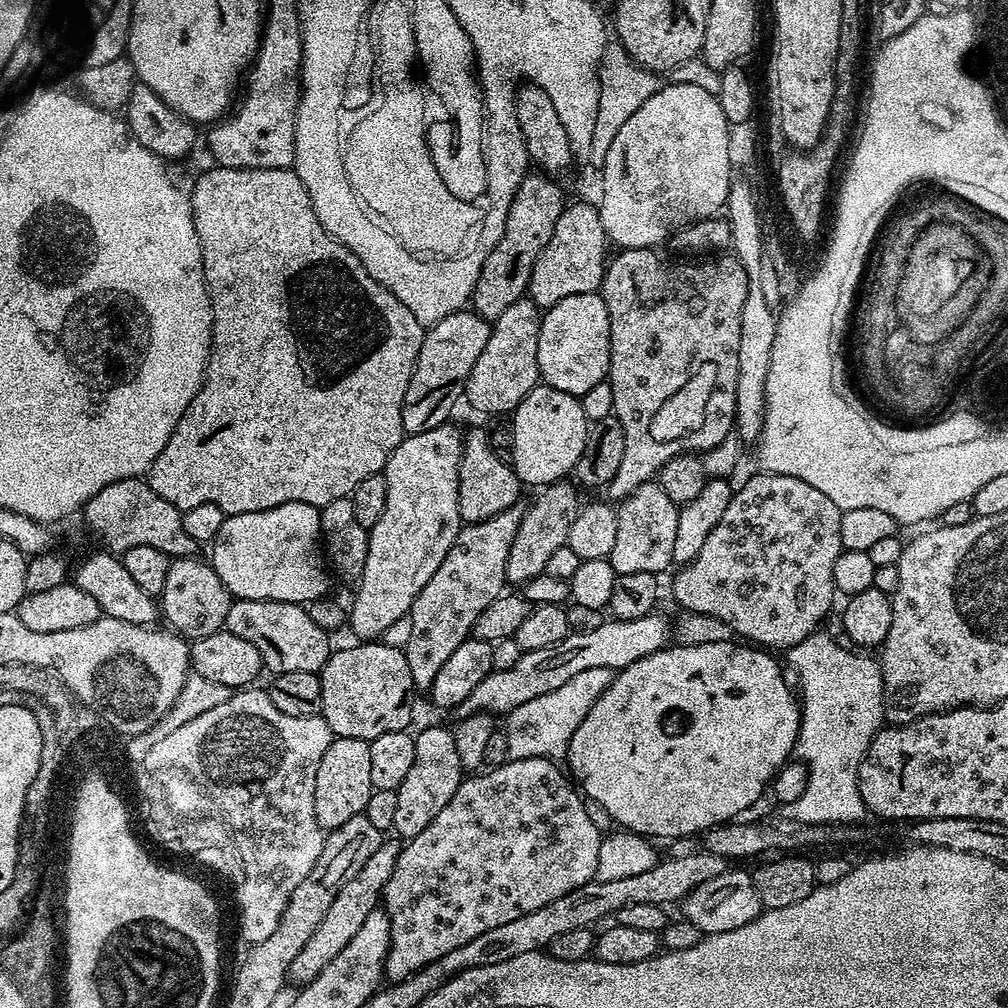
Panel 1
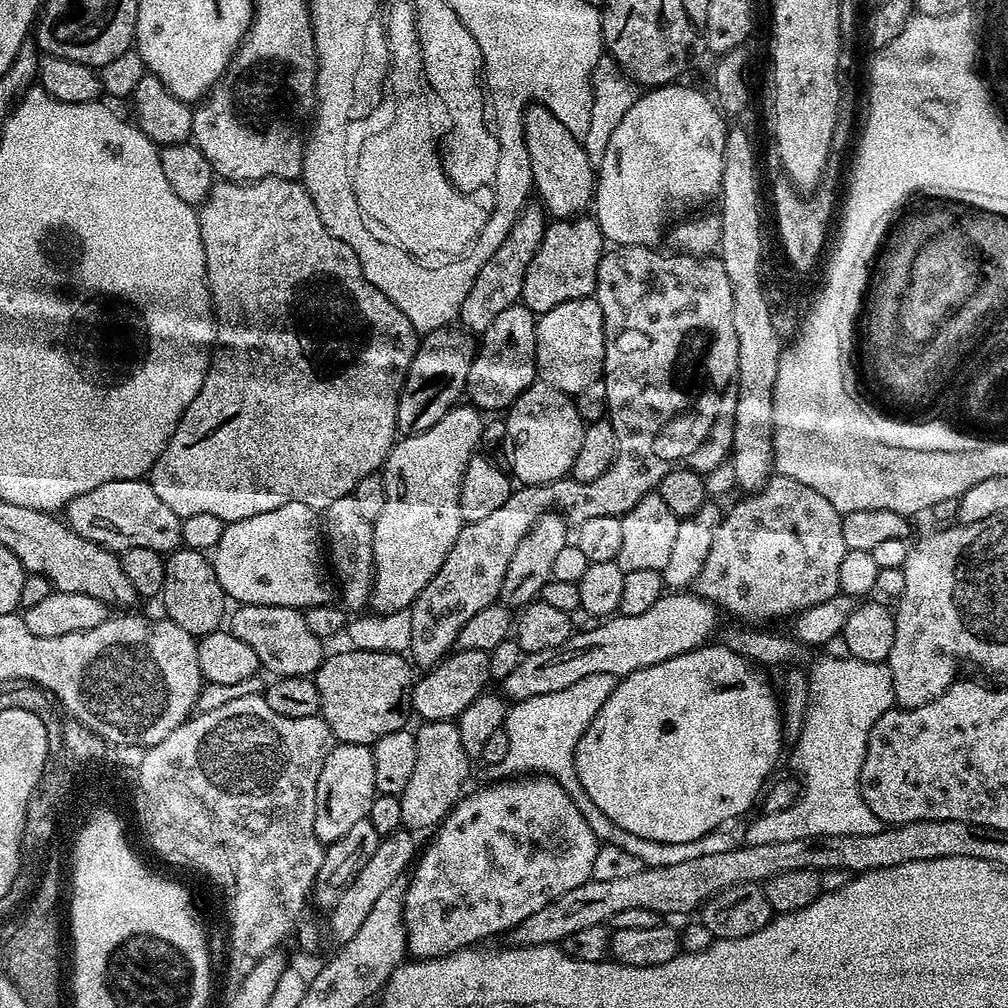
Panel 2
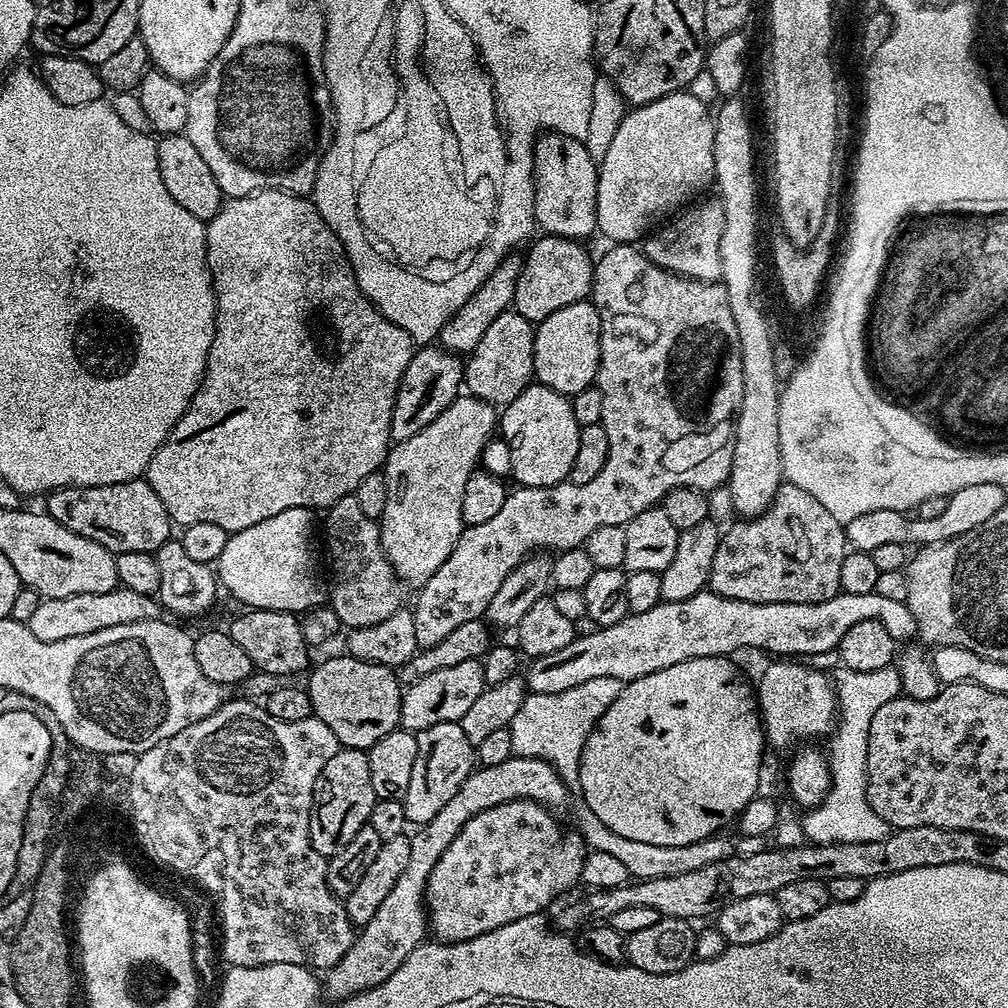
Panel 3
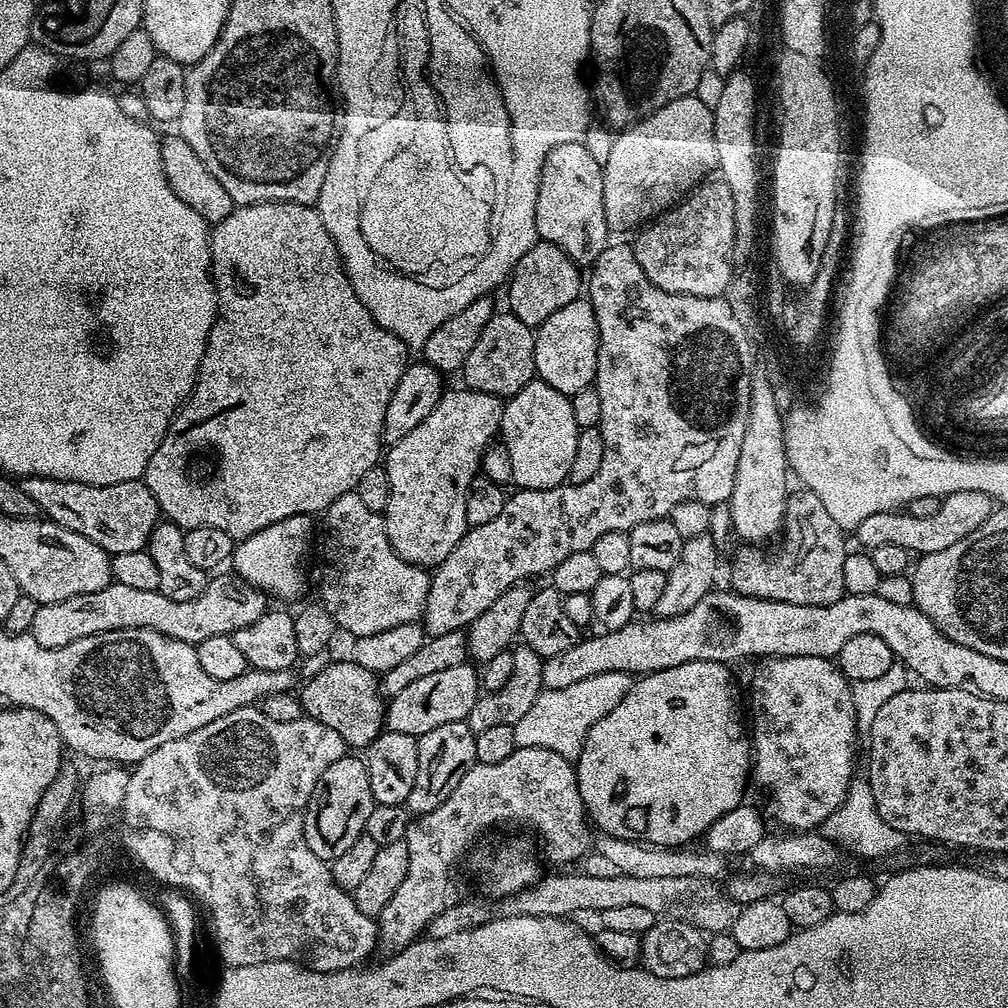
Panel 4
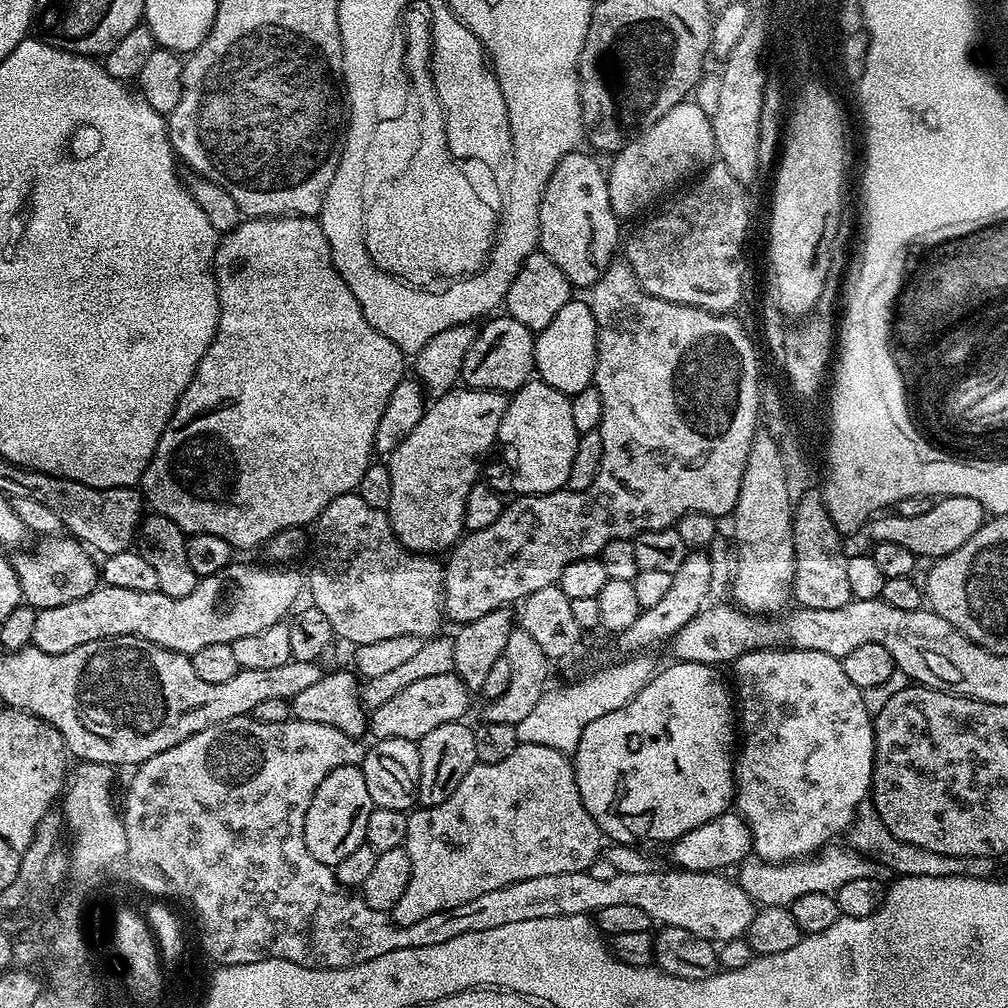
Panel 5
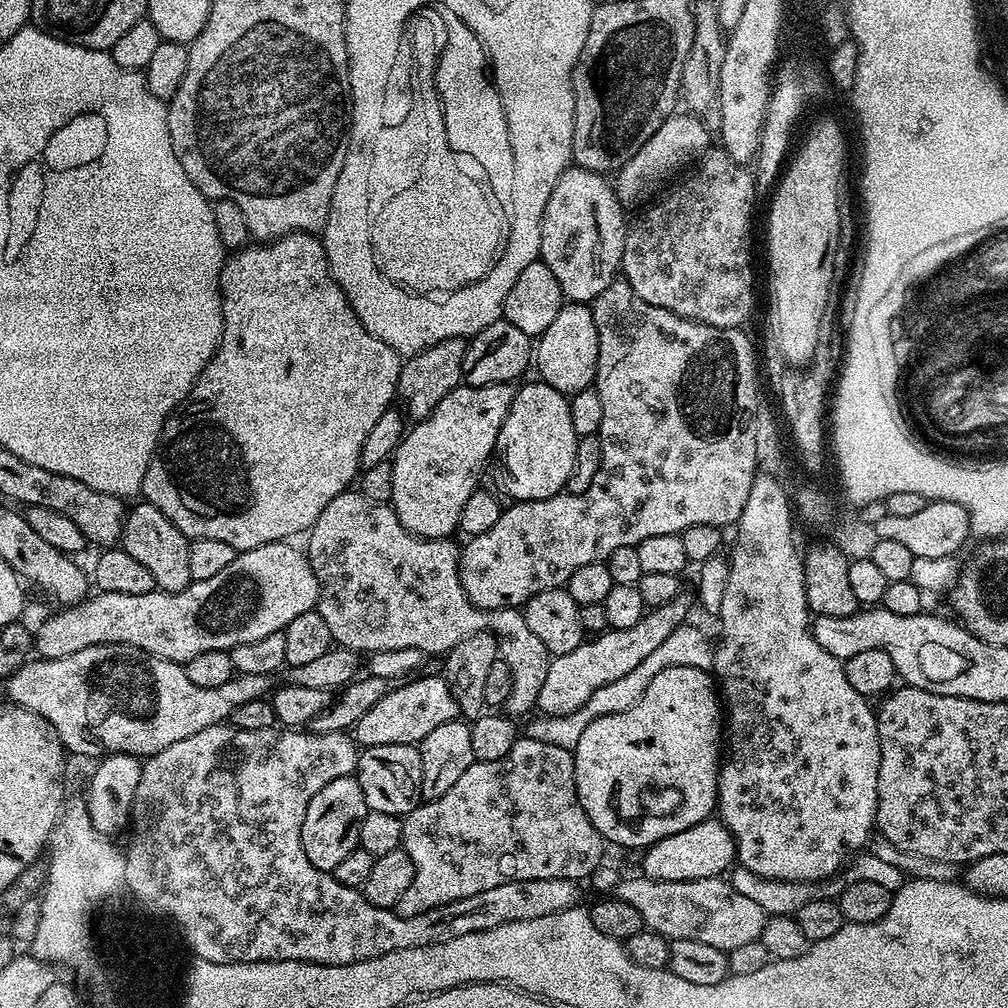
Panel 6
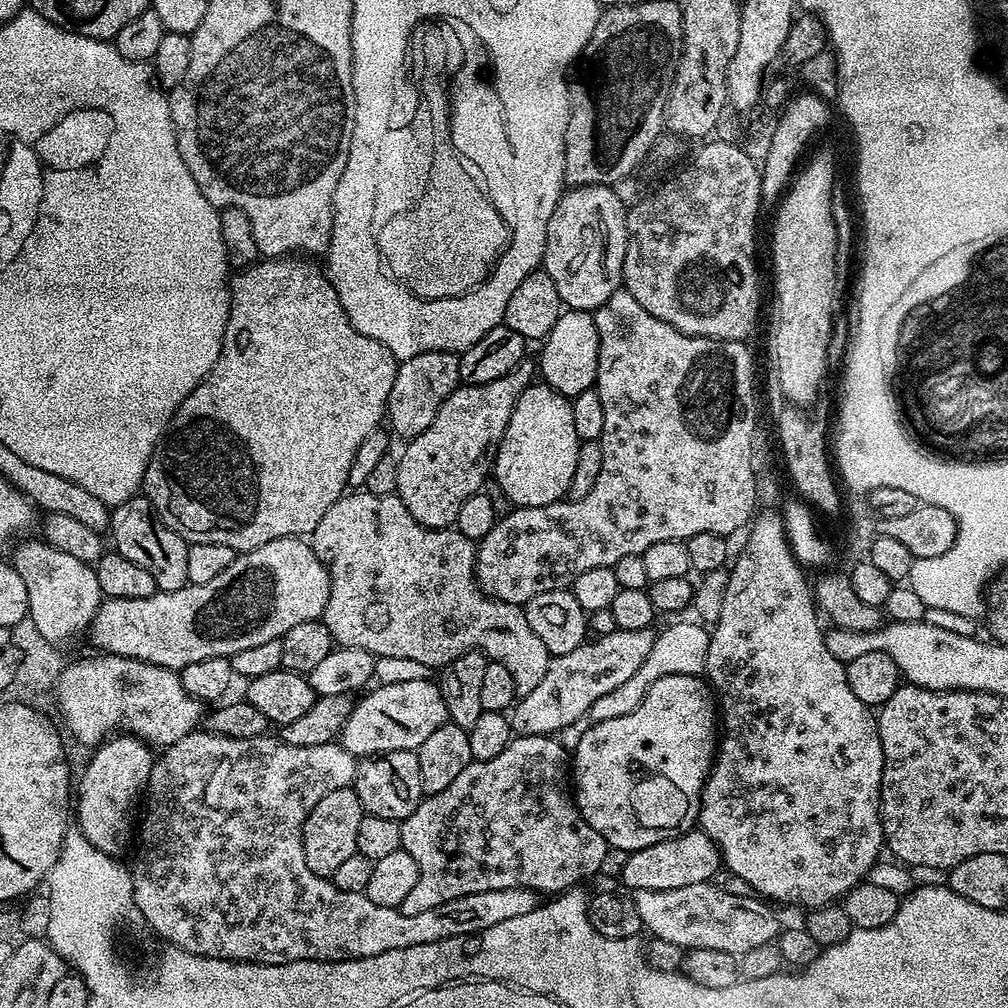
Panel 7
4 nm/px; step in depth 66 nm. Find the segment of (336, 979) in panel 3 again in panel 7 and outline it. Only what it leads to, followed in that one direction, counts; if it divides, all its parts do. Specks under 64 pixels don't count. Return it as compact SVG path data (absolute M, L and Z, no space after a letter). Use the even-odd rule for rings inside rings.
M517 735L507 744L505 750L497 757L488 760L473 761L468 764L461 774L458 774L450 786L445 790L439 791L438 794L427 796L421 799L418 807L414 812L401 821L400 829L402 830L401 847L404 852L414 858L418 864L418 882L414 882L414 890L406 894L406 899L400 903L399 910L402 914L419 914L422 910L431 910L433 906L442 906L442 902L450 902L450 898L462 898L466 894L478 894L482 890L510 890L511 888L529 888L531 892L545 894L559 894L567 892L581 883L580 879L591 878L605 867L604 859L610 853L610 845L604 841L602 834L594 830L582 818L580 807L576 805L571 787L570 787L570 754L569 751L562 747L559 739L551 735Z

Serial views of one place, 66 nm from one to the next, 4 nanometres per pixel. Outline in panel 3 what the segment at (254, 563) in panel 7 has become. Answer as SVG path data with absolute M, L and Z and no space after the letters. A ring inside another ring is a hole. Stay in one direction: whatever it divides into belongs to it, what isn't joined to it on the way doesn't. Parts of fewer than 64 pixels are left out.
M118 586L106 594L74 594L70 598L41 599L26 623L34 638L42 638L42 642L62 642L62 638L78 638L78 634L94 634L94 630L107 630L110 626L155 620L161 612L159 603L153 597L134 594L134 590Z

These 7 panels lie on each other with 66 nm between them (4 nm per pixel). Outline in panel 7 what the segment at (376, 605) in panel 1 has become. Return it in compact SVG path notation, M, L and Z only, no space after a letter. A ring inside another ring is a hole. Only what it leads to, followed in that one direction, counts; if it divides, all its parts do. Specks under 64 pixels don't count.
M528 358L521 360L517 368L510 370L510 374L502 374L502 378L494 378L494 382L464 384L453 390L436 412L434 422L430 422L430 426L426 426L422 434L418 434L413 440L403 445L404 453L399 453L396 465L398 482L395 495L399 496L406 510L422 526L427 528L453 527L458 518L458 506L462 506L466 498L470 498L475 492L485 487L484 479L487 476L489 479L496 450L510 422L510 414L514 414L514 406L518 398L526 391L529 384L533 383L537 375L537 365L533 361L531 364L530 360Z

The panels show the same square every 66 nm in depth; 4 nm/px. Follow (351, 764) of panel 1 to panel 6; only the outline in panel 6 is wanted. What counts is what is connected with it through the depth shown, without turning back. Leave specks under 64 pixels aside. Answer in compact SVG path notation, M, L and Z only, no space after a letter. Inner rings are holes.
M355 775L326 782L326 786L310 798L306 818L302 818L302 850L306 850L306 858L310 858L318 870L334 871L338 862L359 845L358 830L362 830L362 818L366 818L367 813L366 798L362 798L362 786L358 786Z

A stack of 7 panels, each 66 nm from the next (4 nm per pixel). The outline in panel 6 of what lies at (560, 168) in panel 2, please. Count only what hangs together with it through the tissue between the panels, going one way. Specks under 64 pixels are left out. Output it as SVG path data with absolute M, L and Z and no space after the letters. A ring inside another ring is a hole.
M569 166L558 178L558 182L554 182L554 190L550 190L548 201L546 202L546 210L540 213L540 259L544 261L546 266L550 266L550 274L554 274L554 278L558 278L558 286L562 286L565 297L572 302L591 302L596 300L598 294L602 294L602 290L606 290L606 286L610 286L610 282L617 279L618 273L621 271L620 259L624 249L624 233L626 231L624 212L626 212L626 208L617 198L615 187L609 181L607 184L604 180L607 179L599 172L591 172L585 168Z

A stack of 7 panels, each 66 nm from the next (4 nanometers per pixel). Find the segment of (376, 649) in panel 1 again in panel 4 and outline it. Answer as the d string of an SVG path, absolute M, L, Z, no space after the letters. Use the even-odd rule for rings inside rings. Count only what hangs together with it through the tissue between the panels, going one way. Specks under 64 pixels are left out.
M351 658L340 660L337 664L328 664L321 672L314 673L305 682L304 689L299 689L298 695L303 715L342 734L349 749L367 749L385 731L386 700L377 673L366 670Z

